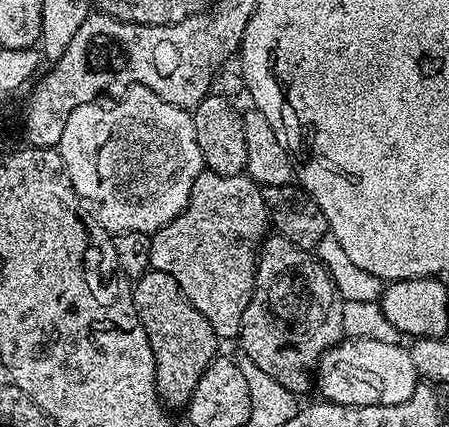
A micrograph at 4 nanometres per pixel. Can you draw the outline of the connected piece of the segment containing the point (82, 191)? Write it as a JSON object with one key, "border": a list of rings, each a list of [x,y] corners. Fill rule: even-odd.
{"border":[[[135,86],[131,90],[126,90],[118,98],[102,96],[96,98],[93,102],[79,104],[79,108],[75,108],[75,112],[71,112],[71,116],[67,116],[67,124],[63,128],[63,136],[59,143],[59,153],[65,165],[65,175],[71,180],[71,184],[75,188],[75,192],[81,197],[82,203],[93,215],[94,220],[103,229],[112,232],[114,235],[130,230],[131,232],[143,232],[152,236],[158,230],[163,229],[168,222],[175,220],[175,216],[179,216],[179,212],[183,212],[183,208],[189,203],[191,188],[195,184],[195,180],[205,169],[203,152],[199,152],[199,140],[195,138],[195,124],[193,123],[192,113],[179,108],[175,104],[167,104],[167,100],[163,100],[156,92],[148,90],[145,86]]]}

